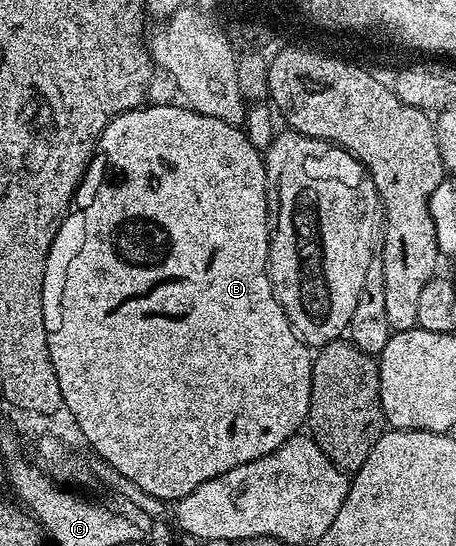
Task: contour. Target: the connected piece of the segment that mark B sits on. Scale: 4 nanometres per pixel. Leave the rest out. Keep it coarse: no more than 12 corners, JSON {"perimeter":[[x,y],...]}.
{"perimeter":[[117,114],[46,343],[174,504],[303,429],[266,163]]}

